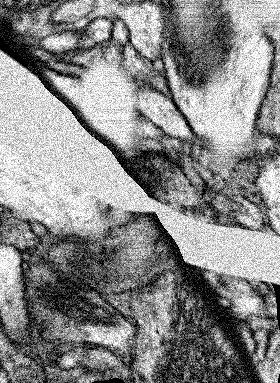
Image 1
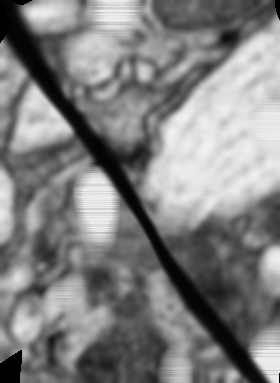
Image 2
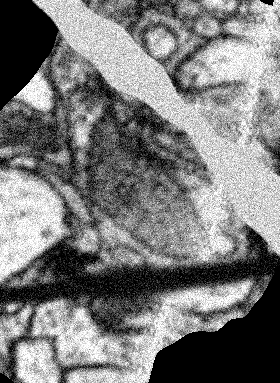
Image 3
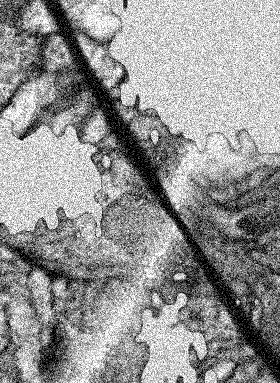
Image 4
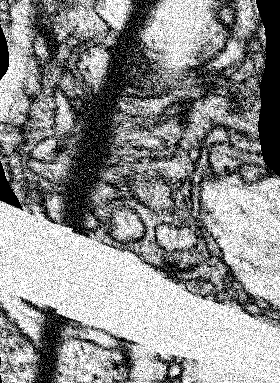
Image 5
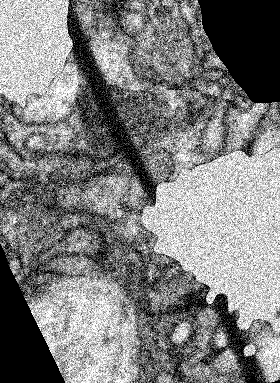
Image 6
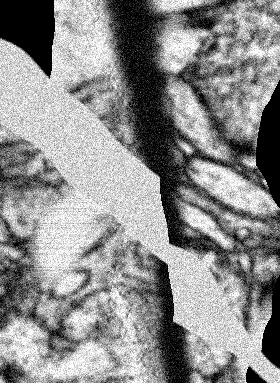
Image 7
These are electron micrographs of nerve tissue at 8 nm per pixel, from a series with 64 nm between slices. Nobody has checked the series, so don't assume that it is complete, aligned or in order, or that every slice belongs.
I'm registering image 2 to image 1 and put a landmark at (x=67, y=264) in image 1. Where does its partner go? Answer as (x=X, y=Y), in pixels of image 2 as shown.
(x=211, y=258)

